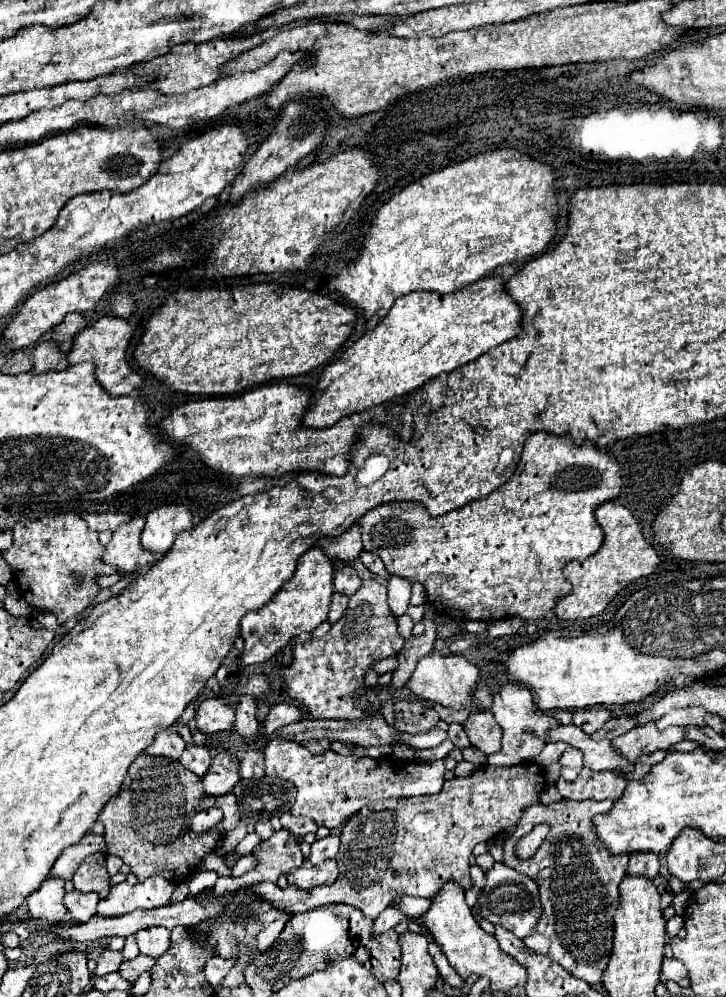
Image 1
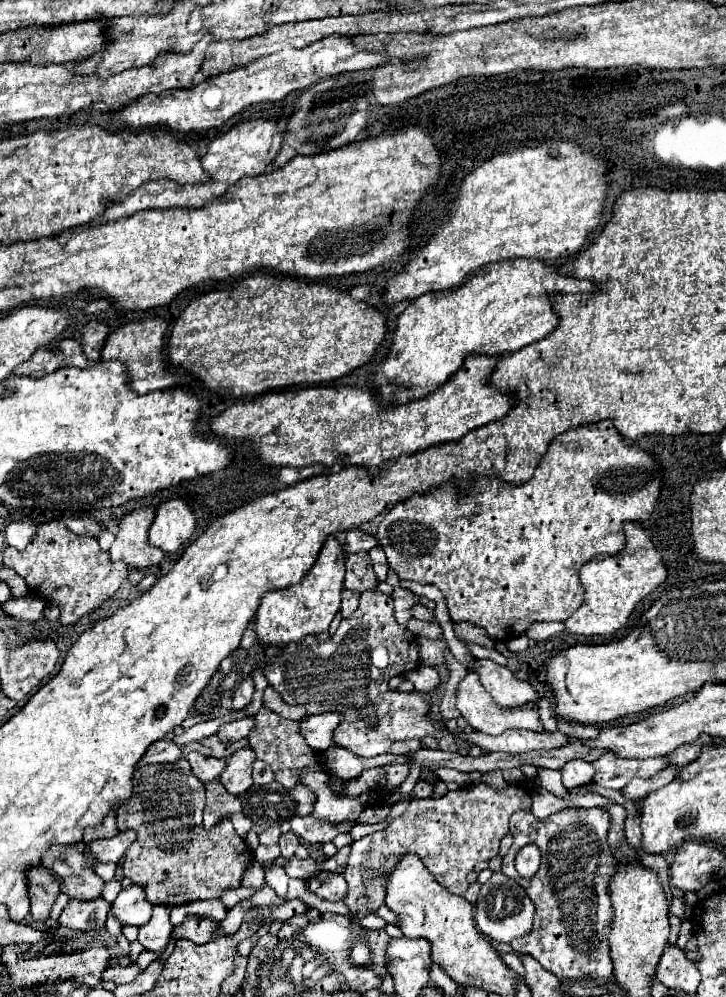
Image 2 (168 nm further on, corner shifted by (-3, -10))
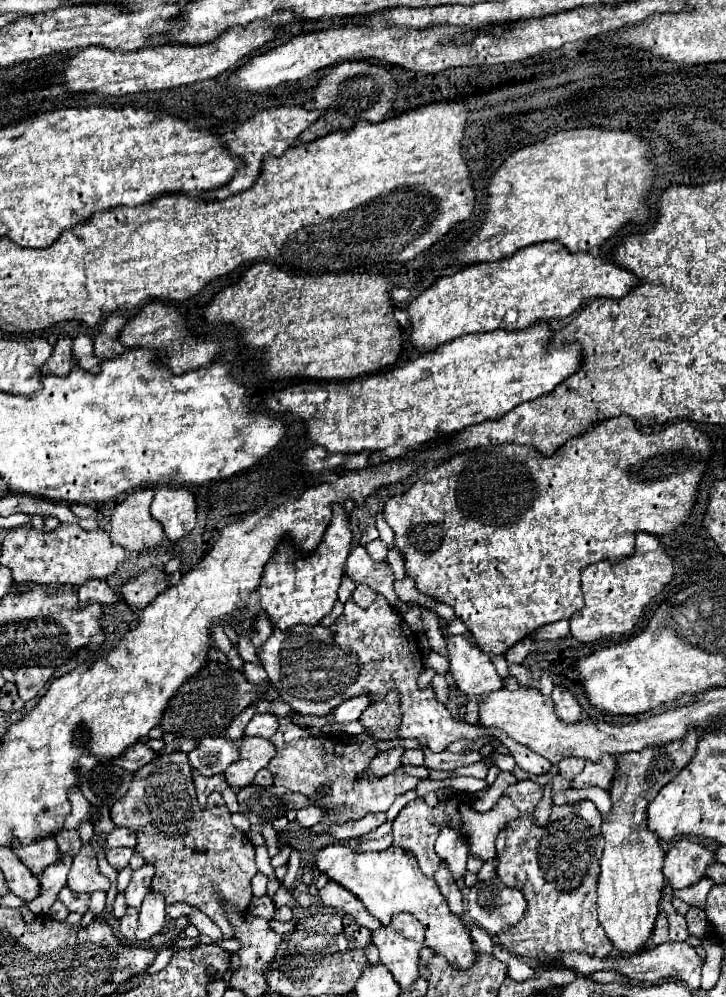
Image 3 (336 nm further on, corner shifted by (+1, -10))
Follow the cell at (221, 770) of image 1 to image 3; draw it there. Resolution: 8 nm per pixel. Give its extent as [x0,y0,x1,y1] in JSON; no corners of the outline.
[224,737,276,789]

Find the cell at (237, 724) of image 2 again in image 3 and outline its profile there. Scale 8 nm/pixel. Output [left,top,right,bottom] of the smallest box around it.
[246,713,278,739]

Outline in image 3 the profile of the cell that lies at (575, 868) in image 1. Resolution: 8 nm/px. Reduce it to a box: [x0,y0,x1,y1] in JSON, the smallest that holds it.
[498,781,614,959]

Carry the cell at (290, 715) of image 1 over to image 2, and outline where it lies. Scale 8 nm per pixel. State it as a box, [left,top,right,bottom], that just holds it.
[298,713,340,751]

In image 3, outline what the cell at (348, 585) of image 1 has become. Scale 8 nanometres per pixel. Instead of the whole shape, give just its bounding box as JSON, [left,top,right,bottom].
[346,545,398,605]

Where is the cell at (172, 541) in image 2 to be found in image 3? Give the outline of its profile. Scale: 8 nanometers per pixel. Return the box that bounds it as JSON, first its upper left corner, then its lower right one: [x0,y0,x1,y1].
[152,487,196,541]

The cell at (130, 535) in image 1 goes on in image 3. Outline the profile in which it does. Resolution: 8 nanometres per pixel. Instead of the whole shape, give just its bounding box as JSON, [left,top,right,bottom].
[110,487,164,551]

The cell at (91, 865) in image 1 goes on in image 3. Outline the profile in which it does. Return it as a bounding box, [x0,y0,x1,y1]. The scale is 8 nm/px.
[12,837,60,877]

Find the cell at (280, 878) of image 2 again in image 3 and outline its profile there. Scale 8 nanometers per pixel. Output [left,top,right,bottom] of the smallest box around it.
[256,845,274,879]

